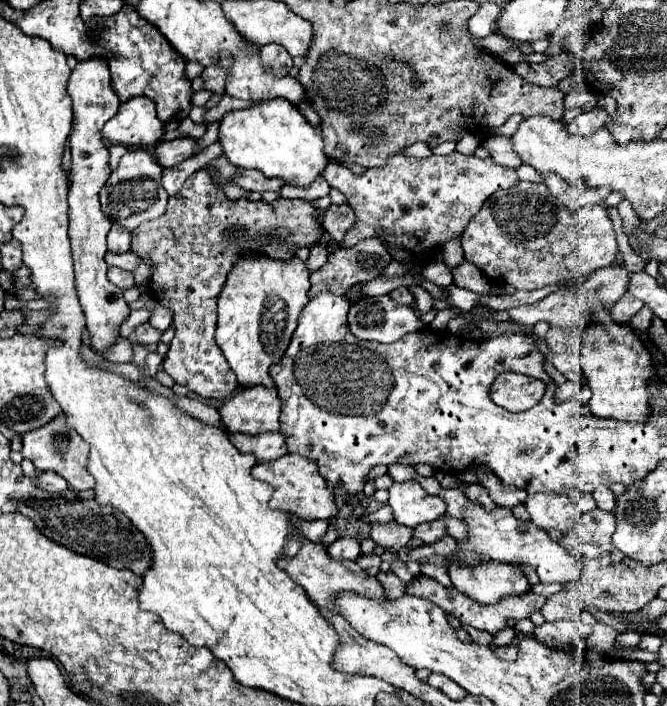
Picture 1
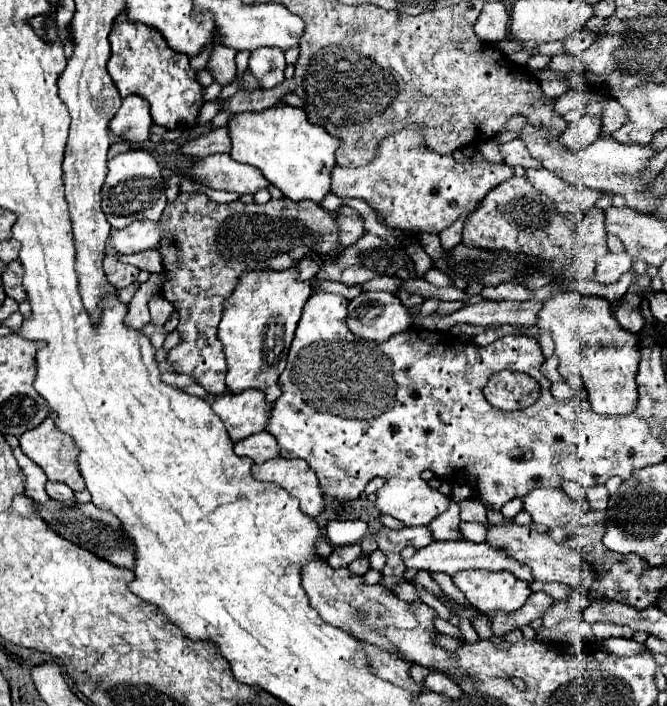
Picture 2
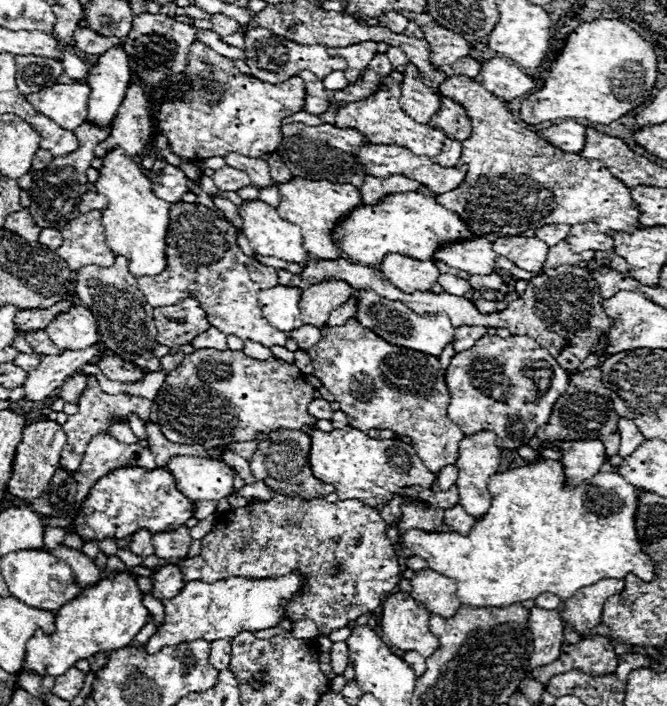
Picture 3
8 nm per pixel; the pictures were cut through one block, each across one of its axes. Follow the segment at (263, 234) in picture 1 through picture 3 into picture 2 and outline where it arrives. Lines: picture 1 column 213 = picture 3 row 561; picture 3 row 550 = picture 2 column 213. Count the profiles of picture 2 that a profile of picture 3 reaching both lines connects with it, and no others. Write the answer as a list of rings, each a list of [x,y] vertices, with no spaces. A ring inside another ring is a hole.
[[[180,192],[174,202],[164,208],[160,218],[162,236],[158,250],[164,266],[162,296],[178,310],[180,344],[174,346],[166,360],[174,366],[174,372],[192,376],[208,394],[226,394],[226,358],[222,342],[216,336],[218,322],[222,318],[224,300],[232,294],[238,276],[246,270],[288,270],[294,268],[304,256],[318,254],[322,260],[330,260],[342,248],[338,242],[338,224],[334,214],[320,208],[316,202],[292,202],[290,198],[270,200],[268,204],[242,204],[240,200],[230,204],[216,204],[202,192]]]

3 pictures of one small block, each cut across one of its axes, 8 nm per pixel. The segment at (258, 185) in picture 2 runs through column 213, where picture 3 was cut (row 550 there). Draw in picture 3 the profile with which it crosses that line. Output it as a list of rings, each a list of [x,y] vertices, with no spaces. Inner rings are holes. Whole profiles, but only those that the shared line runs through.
[[[186,526],[170,530],[170,532],[158,532],[152,536],[152,544],[154,544],[154,554],[158,558],[184,558],[188,554],[190,548],[190,530]]]

